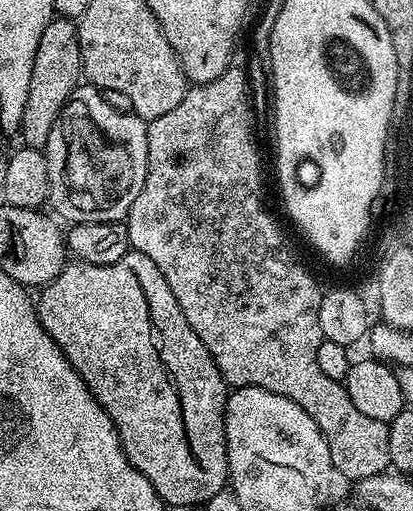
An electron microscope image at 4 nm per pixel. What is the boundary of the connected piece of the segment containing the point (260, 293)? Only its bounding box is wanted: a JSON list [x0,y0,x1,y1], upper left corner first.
[124,65,390,481]

